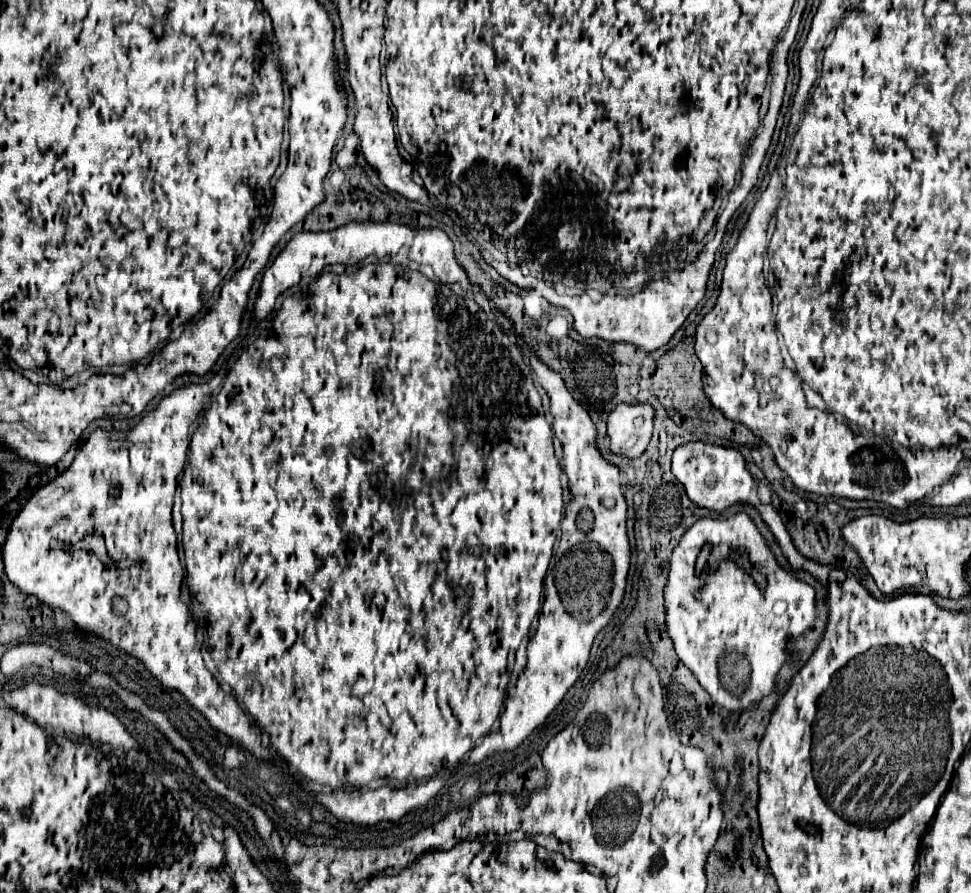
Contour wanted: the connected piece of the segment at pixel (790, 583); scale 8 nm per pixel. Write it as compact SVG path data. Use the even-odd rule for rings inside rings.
M738 513L724 521L702 517L682 535L682 539L678 541L678 545L674 547L672 557L670 557L668 581L664 587L664 607L666 607L666 631L674 643L678 657L682 657L684 665L696 675L696 679L710 693L714 703L718 703L730 711L746 709L746 707L754 705L754 701L760 701L762 697L772 693L776 673L780 671L782 663L786 661L786 641L796 637L798 633L802 635L806 629L810 629L814 625L814 619L816 619L814 589L810 585L794 579L786 571L782 571L782 567L776 563L774 555L770 553L766 541L758 533L758 529L750 521L750 517L746 517L744 513ZM740 553L744 553L750 559L750 563L754 563L754 565L758 565L758 569L762 569L762 575L768 581L766 595L760 593L760 589L754 583L754 579L750 577L750 573L746 569L742 569L738 563L734 563L734 561L738 561ZM766 611L770 611L770 615L768 615L770 625L772 625L770 629L766 629L766 625L764 625L766 621L762 621L762 615L760 615L760 613L764 613L764 619L766 619ZM726 649L742 651L748 657L748 661L752 663L750 685L744 689L742 695L732 695L720 683L716 661L722 655L722 651L726 651Z

